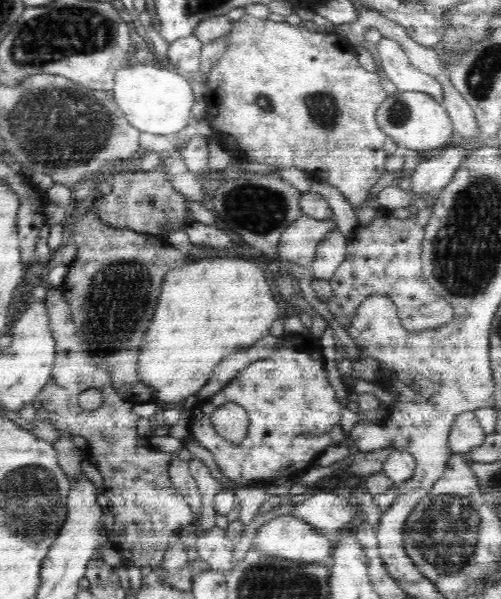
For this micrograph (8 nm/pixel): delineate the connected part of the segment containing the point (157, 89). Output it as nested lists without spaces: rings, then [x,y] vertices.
[[[154,59],[118,69],[112,92],[115,103],[125,114],[129,125],[139,129],[139,132],[149,131],[155,135],[175,134],[193,121],[194,97],[188,78],[170,71],[166,64]]]

